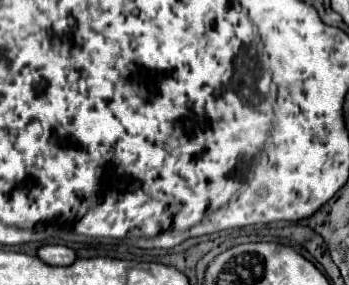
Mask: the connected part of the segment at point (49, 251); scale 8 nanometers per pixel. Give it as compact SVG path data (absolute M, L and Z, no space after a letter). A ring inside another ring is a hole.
M47 244L37 250L37 256L51 266L67 266L75 260L75 250L61 244Z

